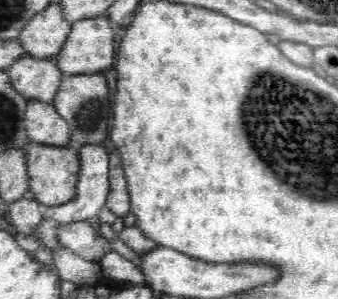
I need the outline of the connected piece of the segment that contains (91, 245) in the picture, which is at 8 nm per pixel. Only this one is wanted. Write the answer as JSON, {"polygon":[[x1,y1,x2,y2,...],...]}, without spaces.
{"polygon":[[86,220,68,222,58,226,56,237,62,248,70,249,71,252,89,262,100,263,103,255,118,253,136,266,141,263,141,255,136,254,119,237,107,240]]}

